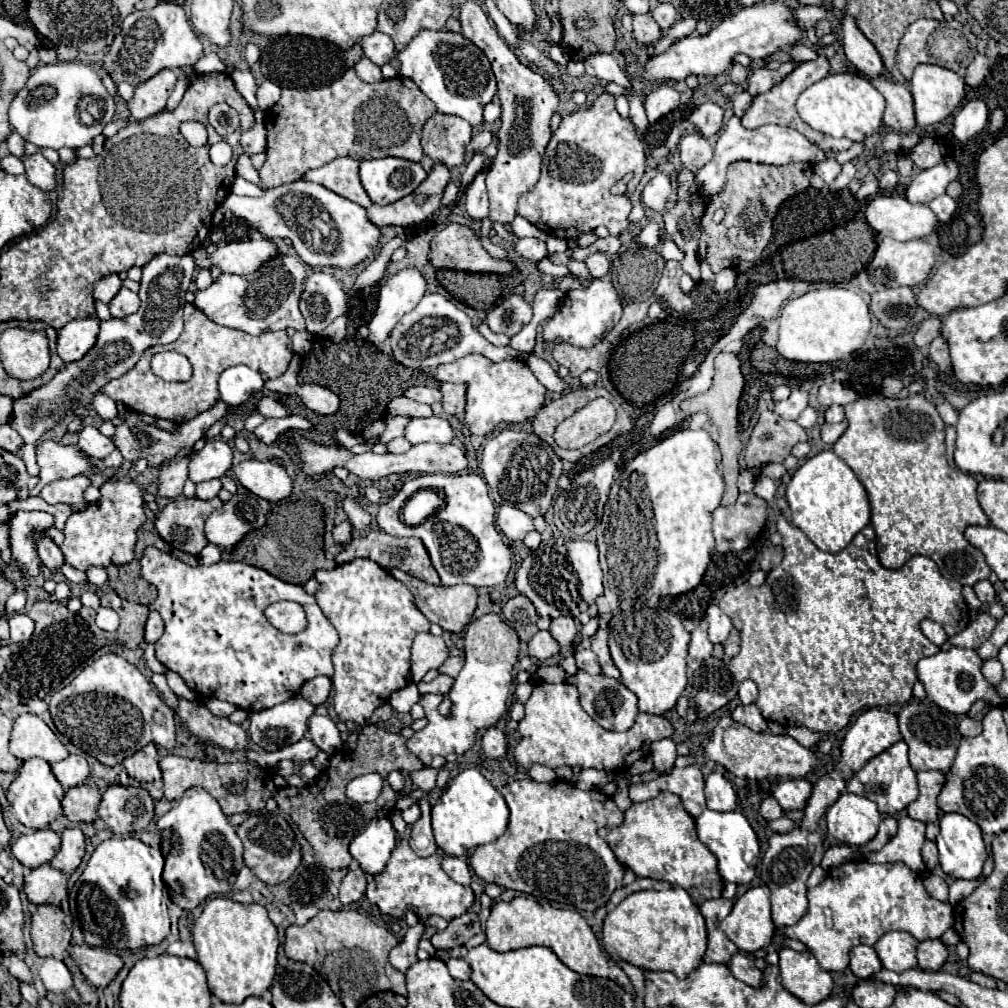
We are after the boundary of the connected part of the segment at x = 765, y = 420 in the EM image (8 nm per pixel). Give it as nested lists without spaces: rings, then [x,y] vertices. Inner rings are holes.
[[[770,412],[770,416],[760,416],[744,452],[746,468],[752,470],[770,462],[784,462],[792,446],[802,440],[808,440],[808,434],[796,422],[784,420],[774,412]]]

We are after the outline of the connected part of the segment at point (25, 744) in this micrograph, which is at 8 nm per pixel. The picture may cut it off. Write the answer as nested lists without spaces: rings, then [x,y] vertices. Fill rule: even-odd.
[[[20,714],[14,722],[10,752],[20,758],[44,758],[48,764],[60,762],[68,756],[66,746],[58,740],[58,736],[48,728],[48,724],[36,714]]]

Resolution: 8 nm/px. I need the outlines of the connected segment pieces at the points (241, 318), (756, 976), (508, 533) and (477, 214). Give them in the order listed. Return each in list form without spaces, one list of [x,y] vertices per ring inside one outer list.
[[[288,252],[280,254],[272,262],[264,264],[258,272],[248,276],[238,274],[220,274],[212,286],[198,290],[194,304],[216,324],[226,328],[236,328],[246,334],[262,334],[294,328],[294,330],[306,330],[304,318],[298,310],[298,300],[302,294],[302,282],[304,282],[304,264],[302,260]]]
[[[744,954],[732,956],[732,960],[730,960],[730,972],[732,972],[738,980],[742,980],[744,984],[748,984],[748,986],[752,986],[752,988],[760,988],[760,986],[764,984],[764,974],[762,974],[762,970],[758,970],[758,968],[754,966],[754,962],[752,962],[748,956],[744,956]]]
[[[500,506],[496,518],[498,518],[498,526],[500,526],[502,534],[510,542],[522,540],[530,530],[534,530],[532,516],[528,516],[526,512],[522,512],[518,508],[512,508],[512,506]]]
[[[480,172],[470,184],[470,188],[466,190],[466,212],[476,222],[488,218],[488,194],[486,194],[484,178],[486,174]]]

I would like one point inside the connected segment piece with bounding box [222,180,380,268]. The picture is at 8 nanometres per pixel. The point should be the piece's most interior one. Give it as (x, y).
(326, 229)

